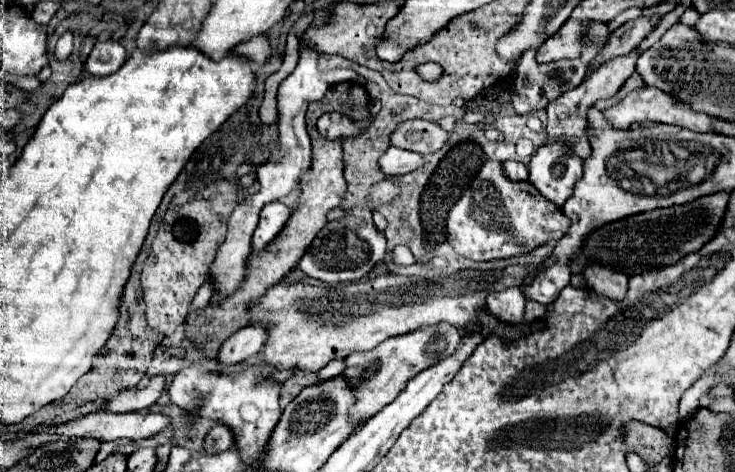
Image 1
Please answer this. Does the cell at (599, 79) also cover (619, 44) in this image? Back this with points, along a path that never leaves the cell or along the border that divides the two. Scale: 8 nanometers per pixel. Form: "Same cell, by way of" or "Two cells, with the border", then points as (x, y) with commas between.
Two cells, with the border (594, 68), (598, 68), (598, 65), (609, 61), (611, 58), (629, 53), (638, 48)

